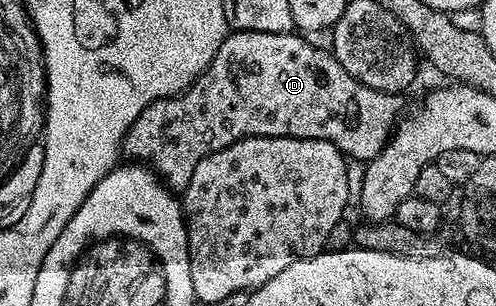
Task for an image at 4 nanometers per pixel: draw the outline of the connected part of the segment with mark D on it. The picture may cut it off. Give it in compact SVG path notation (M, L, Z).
M232 30L192 87L174 99L158 99L144 109L128 129L122 150L135 158L132 160L149 165L150 170L175 193L187 188L189 177L193 177L193 169L197 169L201 160L249 137L288 135L294 139L324 139L352 160L370 161L377 157L401 118L400 96L367 88L341 67L330 50L322 51L307 39L310 38L299 33Z

